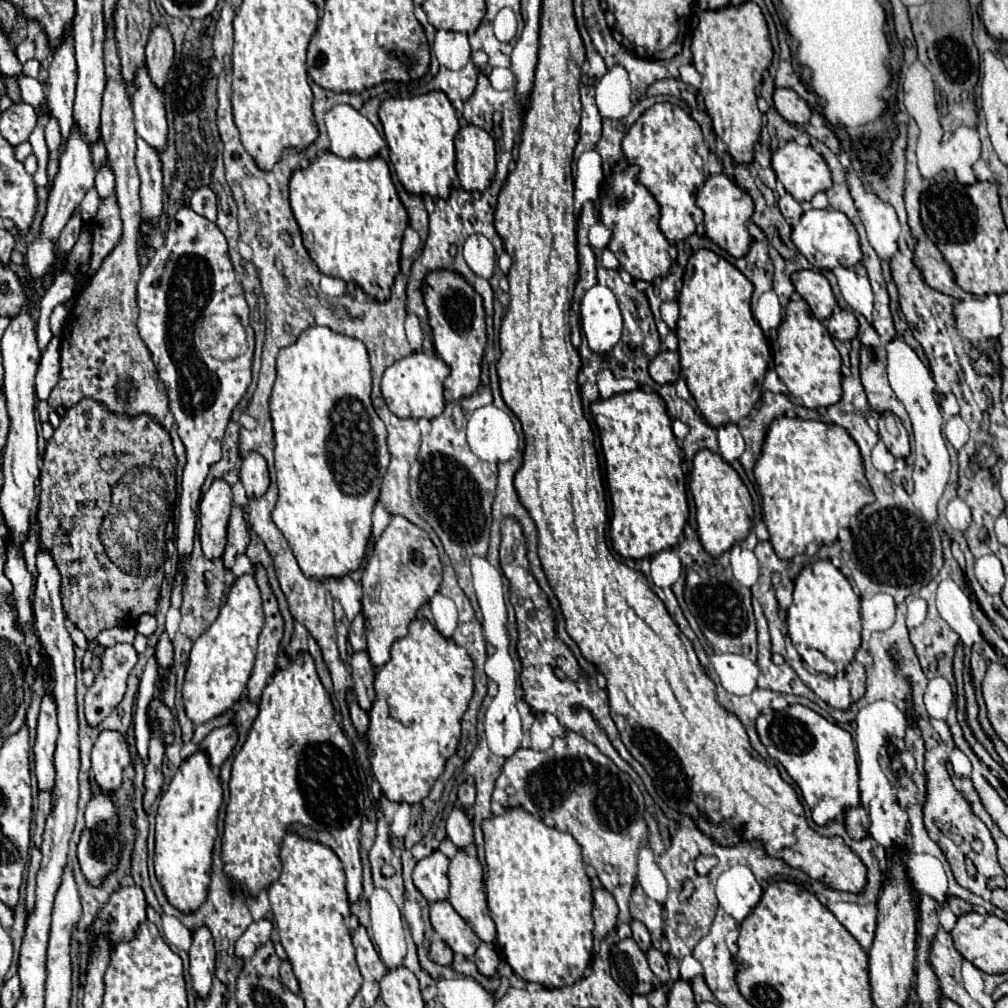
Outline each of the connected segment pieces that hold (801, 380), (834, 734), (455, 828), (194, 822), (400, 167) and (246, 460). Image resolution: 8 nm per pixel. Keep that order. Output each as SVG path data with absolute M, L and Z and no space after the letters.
M793 297L785 309L785 319L779 325L779 355L775 357L775 371L787 385L787 397L795 405L819 409L835 405L841 399L841 355L831 341L829 331L813 317L809 305L801 297Z
M789 705L781 711L765 709L757 719L757 735L769 757L779 761L797 783L817 825L833 821L845 807L859 805L857 751L845 729L829 723L809 707Z
M461 807L453 809L447 819L447 839L451 839L459 851L473 845L473 827Z
M197 751L189 759L185 759L175 773L173 781L169 783L169 789L163 793L157 809L157 823L155 823L155 875L163 887L163 893L167 901L181 913L197 911L203 905L203 899L207 899L207 887L211 883L211 855L213 855L213 843L217 837L217 815L219 807L223 803L221 795L221 783L213 775L207 755L203 751Z
M429 91L425 95L413 95L413 97L405 97L405 99L393 99L391 97L391 99L381 103L379 119L383 123L385 139L387 139L387 145L391 149L391 163L393 163L395 173L397 173L399 181L403 183L403 187L415 195L429 193L433 199L435 197L447 199L451 185L457 177L455 175L453 139L459 131L459 117L457 117L457 111L453 109L451 101L447 99L447 95L443 91Z
M257 451L247 453L241 459L239 479L245 485L245 491L247 491L249 499L261 497L269 487L269 471L267 471L267 463L265 463L263 455L259 455Z

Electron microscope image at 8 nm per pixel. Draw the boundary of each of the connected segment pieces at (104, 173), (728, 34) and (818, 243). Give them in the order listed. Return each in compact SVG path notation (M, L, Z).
M105 159L103 167L97 171L97 175L95 175L95 187L97 187L97 191L99 191L101 197L107 197L107 195L111 195L115 191L115 175L111 171L109 159Z
M743 3L741 7L729 5L717 11L705 11L693 33L691 53L693 65L701 75L699 95L705 101L715 135L723 139L727 153L735 163L749 165L763 127L755 89L773 59L769 31L761 9L755 3Z
M811 209L807 211L801 221L793 227L791 239L799 253L805 255L805 259L817 267L817 269L835 269L839 265L839 257L847 257L851 265L857 265L861 261L861 249L859 249L859 235L853 227L853 223L847 219L845 213L835 209Z

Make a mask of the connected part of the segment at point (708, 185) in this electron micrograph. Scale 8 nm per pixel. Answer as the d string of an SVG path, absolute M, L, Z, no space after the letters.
M725 173L719 175L711 175L703 187L699 187L697 191L697 205L703 209L705 213L705 235L719 245L721 249L725 249L727 253L731 253L733 257L743 257L749 251L751 245L751 235L747 231L749 223L751 223L751 215L753 215L753 201L751 197L739 189Z

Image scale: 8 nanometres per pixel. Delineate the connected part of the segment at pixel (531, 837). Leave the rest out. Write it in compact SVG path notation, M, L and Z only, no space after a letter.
M511 807L503 815L485 819L483 837L487 863L485 891L489 915L497 925L497 951L505 955L505 961L523 981L533 981L549 989L573 985L589 967L593 947L593 889L581 861L579 843L575 843L573 835L547 827L523 807Z

